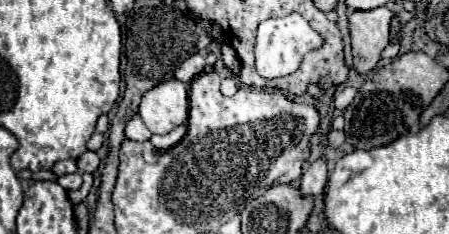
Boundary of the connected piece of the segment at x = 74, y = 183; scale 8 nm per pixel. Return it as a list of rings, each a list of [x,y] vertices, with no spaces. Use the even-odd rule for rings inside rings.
[[[81,173],[63,175],[63,177],[57,179],[57,183],[59,183],[63,189],[67,189],[67,191],[75,191],[75,189],[79,189],[79,187],[83,185],[83,181],[81,181]]]

